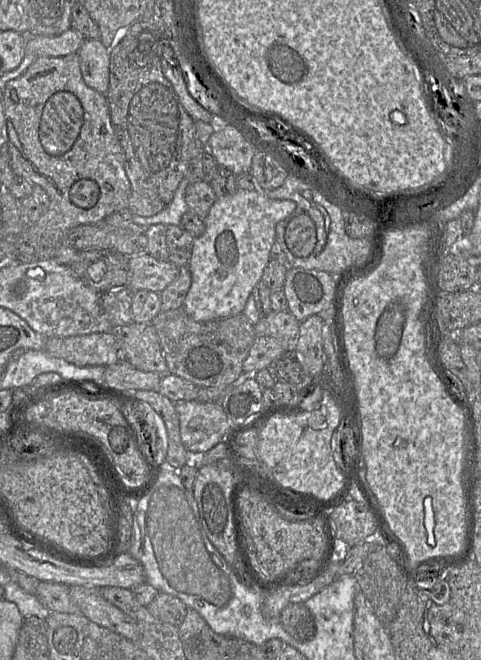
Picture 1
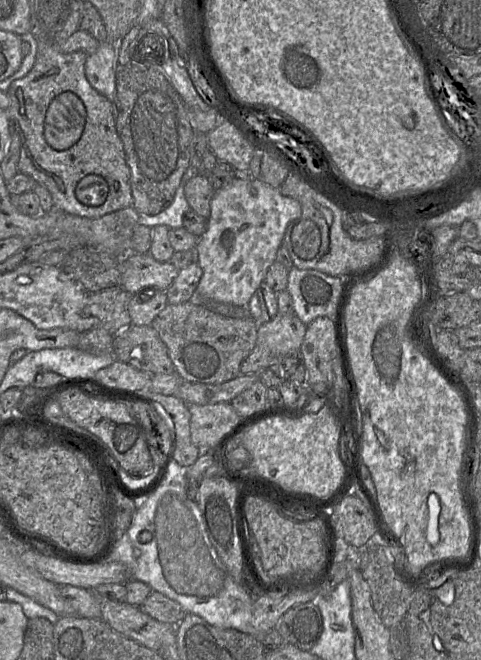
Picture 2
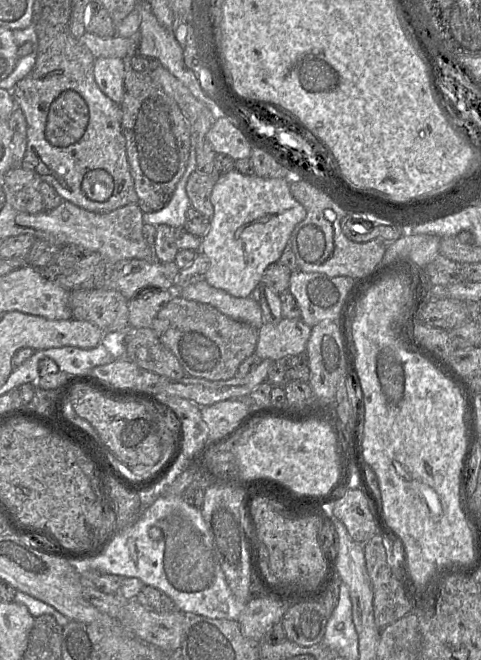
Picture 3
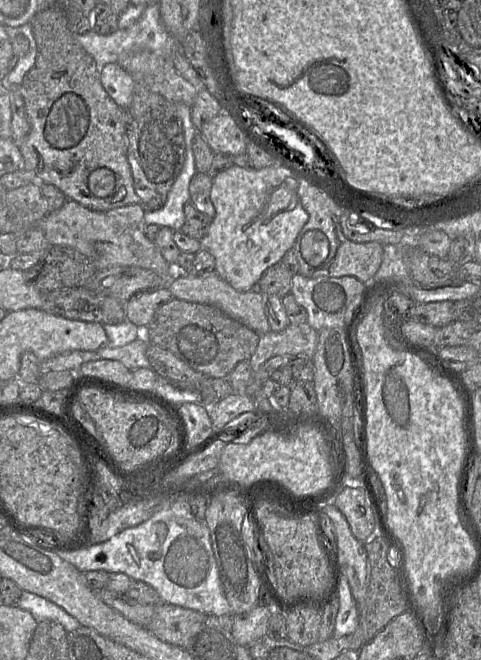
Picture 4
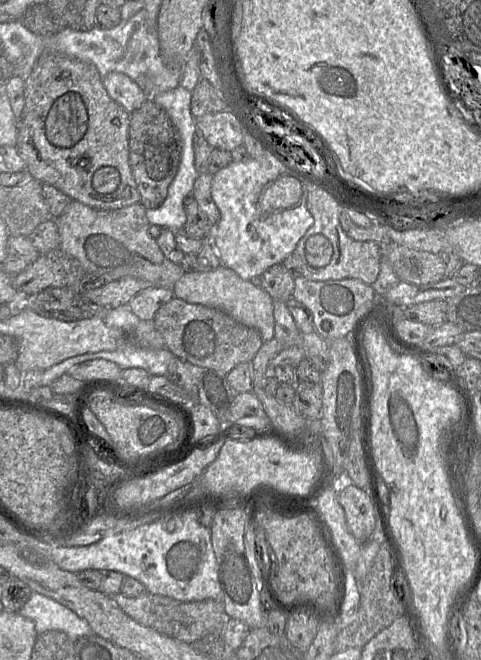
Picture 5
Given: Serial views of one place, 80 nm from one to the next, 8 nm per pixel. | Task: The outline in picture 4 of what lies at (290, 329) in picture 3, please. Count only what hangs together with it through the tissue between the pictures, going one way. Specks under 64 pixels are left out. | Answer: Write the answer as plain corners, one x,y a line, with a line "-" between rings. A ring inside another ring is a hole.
307,323
290,324
283,331
269,331
259,336
257,348
249,359
249,364
254,373
274,356
307,356
312,359
318,342
317,331

